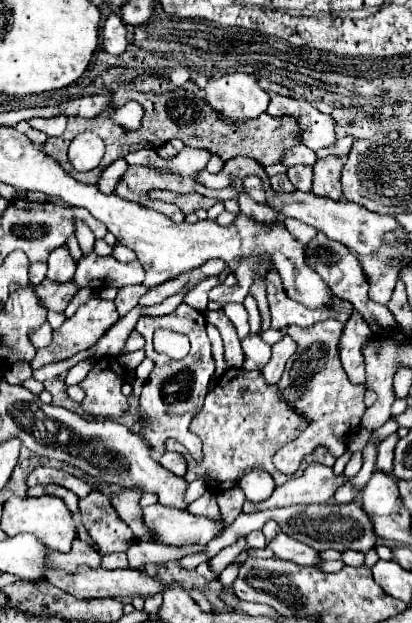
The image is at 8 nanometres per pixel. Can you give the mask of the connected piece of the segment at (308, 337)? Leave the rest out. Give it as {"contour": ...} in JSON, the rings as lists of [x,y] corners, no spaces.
{"contour":[[[324,320],[316,322],[316,326],[300,328],[300,326],[290,326],[288,334],[292,340],[298,344],[296,352],[290,356],[286,370],[282,374],[282,380],[278,382],[280,392],[284,394],[286,402],[300,412],[308,420],[308,428],[290,444],[286,444],[278,454],[274,464],[284,472],[284,474],[296,474],[308,454],[322,444],[326,446],[336,458],[346,452],[344,438],[352,430],[360,426],[362,414],[366,410],[364,406],[364,386],[354,386],[348,376],[344,374],[344,368],[340,364],[338,356],[338,342],[340,334],[344,330],[344,324],[338,320]]]}

